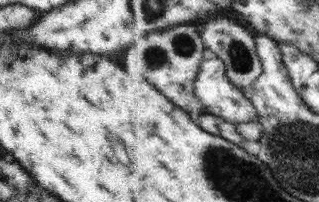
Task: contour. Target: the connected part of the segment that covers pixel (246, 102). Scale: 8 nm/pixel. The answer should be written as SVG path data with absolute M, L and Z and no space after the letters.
M212 53L206 55L202 62L196 80L196 94L207 113L220 116L229 122L238 125L254 122L258 118L258 110L251 95L232 83L225 61Z

